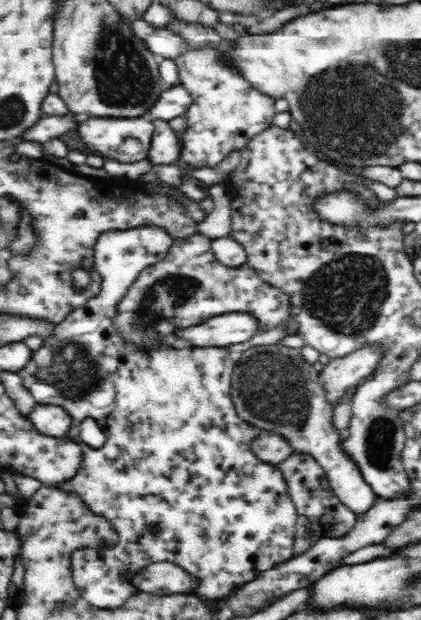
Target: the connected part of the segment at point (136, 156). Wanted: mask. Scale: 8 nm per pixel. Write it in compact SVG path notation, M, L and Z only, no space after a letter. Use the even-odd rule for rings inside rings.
M89 117L77 128L77 134L81 138L79 147L88 148L105 160L122 164L133 164L148 159L153 131L154 124L145 120L144 117L111 118L111 120L107 117Z

